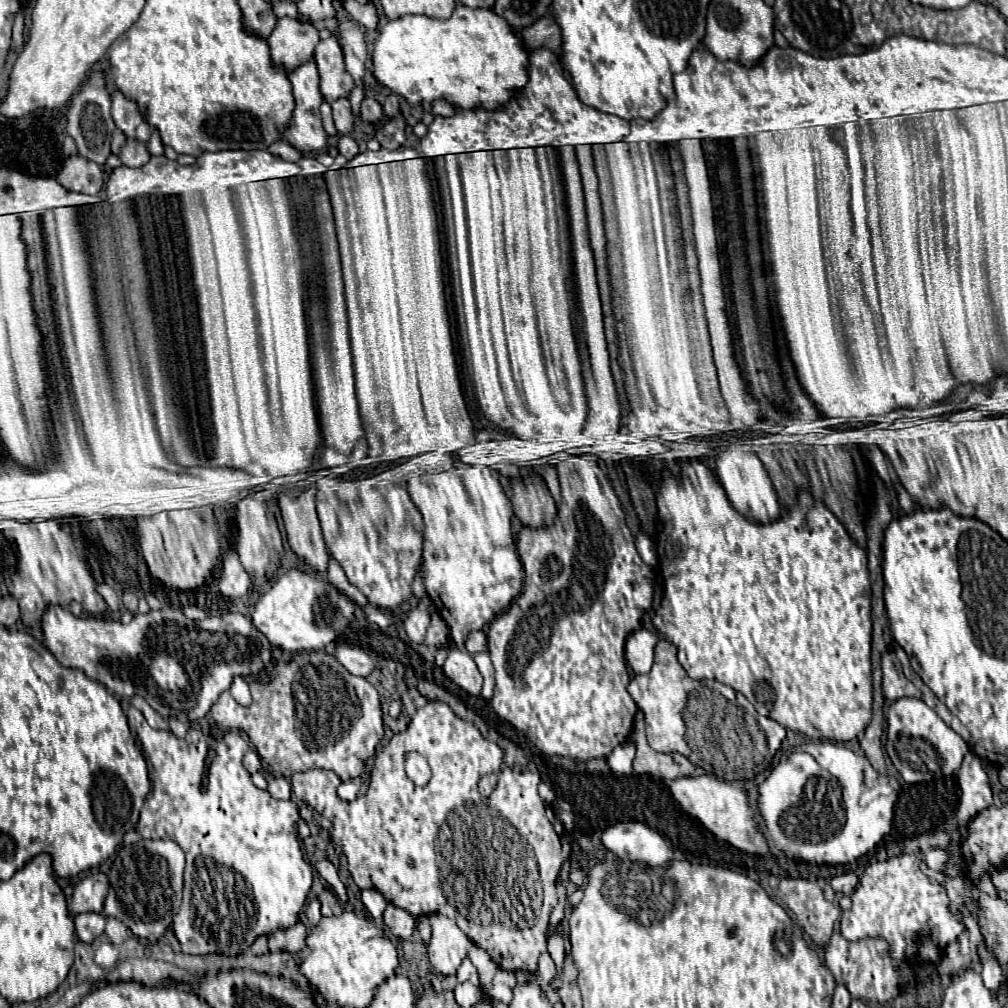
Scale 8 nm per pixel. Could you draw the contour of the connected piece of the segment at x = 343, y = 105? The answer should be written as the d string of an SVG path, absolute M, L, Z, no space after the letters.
M339 98L333 102L333 120L335 120L335 128L339 130L339 134L349 134L353 130L355 116L353 116L349 98Z

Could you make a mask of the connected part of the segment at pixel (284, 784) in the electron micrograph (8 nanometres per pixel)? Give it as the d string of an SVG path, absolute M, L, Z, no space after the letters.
M273 776L273 778L269 778L269 788L267 788L269 792L271 792L271 796L275 796L275 798L279 798L279 800L289 800L289 796L291 796L291 786L289 786L289 782L285 780L285 778L277 778L277 776Z

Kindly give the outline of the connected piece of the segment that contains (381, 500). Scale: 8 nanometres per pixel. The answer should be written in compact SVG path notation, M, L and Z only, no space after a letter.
M405 462L399 464L399 472L381 472L359 480L343 480L339 476L325 476L317 480L317 512L325 534L325 544L345 570L351 584L355 584L375 606L381 608L395 610L411 600L411 584L421 560L423 516L407 492Z

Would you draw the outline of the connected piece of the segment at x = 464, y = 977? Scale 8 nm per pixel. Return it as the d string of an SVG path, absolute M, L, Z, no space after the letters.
M465 958L463 960L463 964L461 964L461 968L457 970L457 980L459 982L471 982L471 984L475 984L475 986L479 986L479 976L477 976L477 970L475 970L475 966Z

